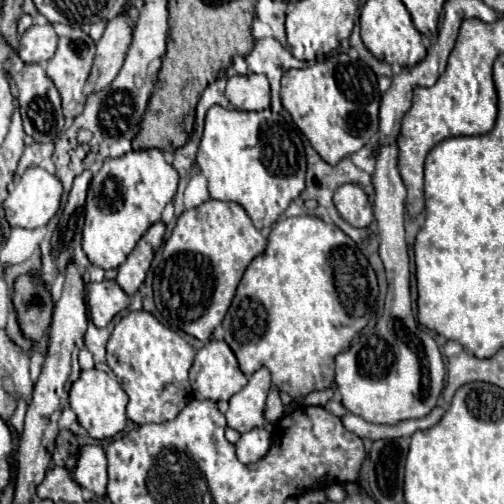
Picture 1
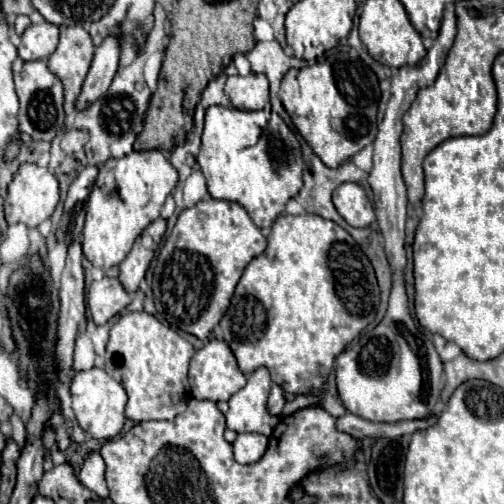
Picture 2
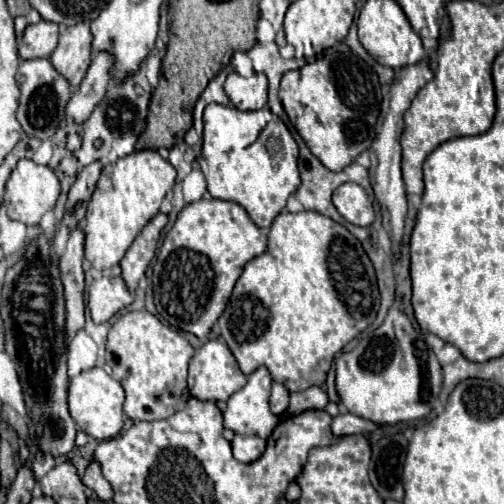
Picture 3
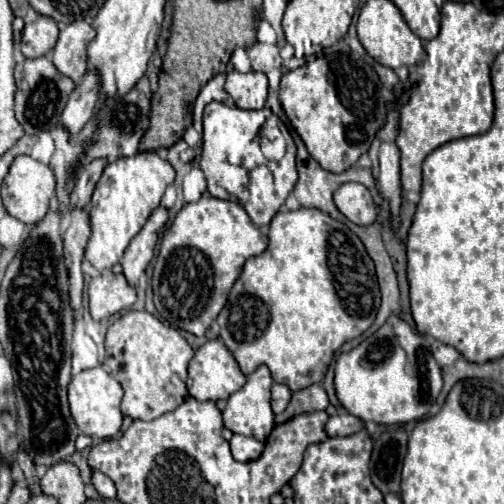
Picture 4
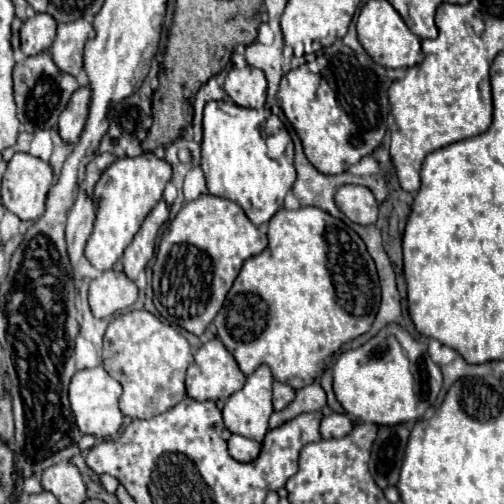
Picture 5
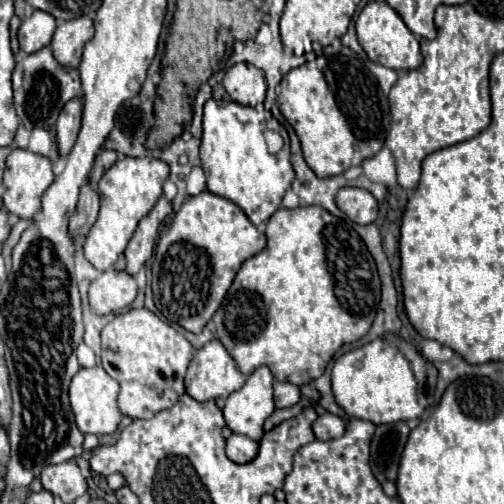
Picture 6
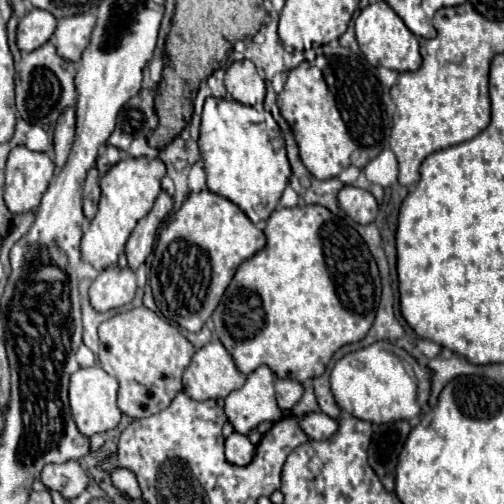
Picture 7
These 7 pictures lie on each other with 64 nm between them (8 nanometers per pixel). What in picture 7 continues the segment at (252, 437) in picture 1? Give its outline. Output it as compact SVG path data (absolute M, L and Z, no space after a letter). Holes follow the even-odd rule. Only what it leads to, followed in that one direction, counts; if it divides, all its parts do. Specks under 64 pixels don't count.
M232 432L228 438L226 438L226 460L230 464L236 464L236 466L246 466L252 456L254 456L254 446L252 442L248 440L248 436L240 434L240 432Z

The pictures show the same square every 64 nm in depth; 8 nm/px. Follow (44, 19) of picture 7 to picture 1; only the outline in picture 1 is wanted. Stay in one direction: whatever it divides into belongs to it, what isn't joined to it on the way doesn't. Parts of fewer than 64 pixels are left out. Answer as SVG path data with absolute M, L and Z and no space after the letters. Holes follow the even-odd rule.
M34 24L22 34L18 56L22 58L24 64L44 64L54 56L56 44L58 44L58 36L52 24L44 24L44 26Z

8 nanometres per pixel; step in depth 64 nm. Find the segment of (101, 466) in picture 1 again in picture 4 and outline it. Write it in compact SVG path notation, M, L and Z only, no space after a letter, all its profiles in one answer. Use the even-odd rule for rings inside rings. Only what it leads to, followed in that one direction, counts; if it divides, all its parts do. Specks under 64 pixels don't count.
M94 472L92 482L94 482L96 490L98 490L104 498L116 498L116 486L114 486L114 482L112 482L108 476L104 476L102 472Z

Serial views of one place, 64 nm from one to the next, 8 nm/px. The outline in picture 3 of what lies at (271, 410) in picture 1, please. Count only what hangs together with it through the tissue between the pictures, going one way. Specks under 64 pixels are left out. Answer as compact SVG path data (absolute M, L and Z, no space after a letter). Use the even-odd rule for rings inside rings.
M272 384L272 396L270 396L270 408L276 416L284 414L288 408L288 396L290 392L284 388L284 384Z

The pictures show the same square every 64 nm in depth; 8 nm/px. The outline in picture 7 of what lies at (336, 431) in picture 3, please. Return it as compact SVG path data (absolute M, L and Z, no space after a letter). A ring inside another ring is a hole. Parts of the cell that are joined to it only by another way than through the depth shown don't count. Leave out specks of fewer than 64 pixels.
M310 412L310 414L304 414L298 422L298 426L302 428L302 432L310 438L310 440L326 440L330 438L336 430L338 430L338 424L334 418L322 414L322 412Z

